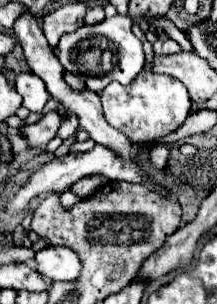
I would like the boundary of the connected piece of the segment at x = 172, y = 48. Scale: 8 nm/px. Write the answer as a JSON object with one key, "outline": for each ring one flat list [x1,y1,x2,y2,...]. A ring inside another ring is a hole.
{"outline":[[167,38,167,40,157,40,157,42,153,44,153,52,155,52,155,54,177,54,177,52,181,52,181,46,179,46,175,40,171,40,171,38]]}

